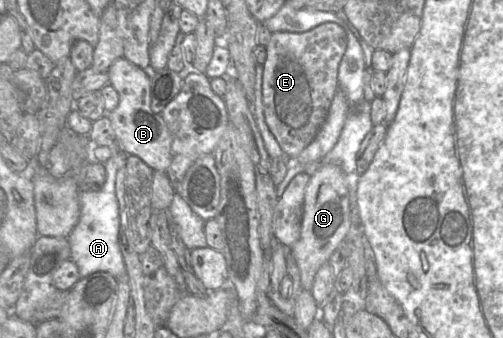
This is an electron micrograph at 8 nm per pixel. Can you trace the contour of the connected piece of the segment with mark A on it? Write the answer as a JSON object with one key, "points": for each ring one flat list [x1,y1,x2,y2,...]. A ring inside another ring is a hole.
{"points":[[115,150,115,153,103,164,106,169,106,181,99,191,80,190,79,221,68,236,71,249,70,259,77,265,81,278,96,272,107,272,117,279,127,277,119,247,120,217,115,193,116,173,121,166,120,151]]}

